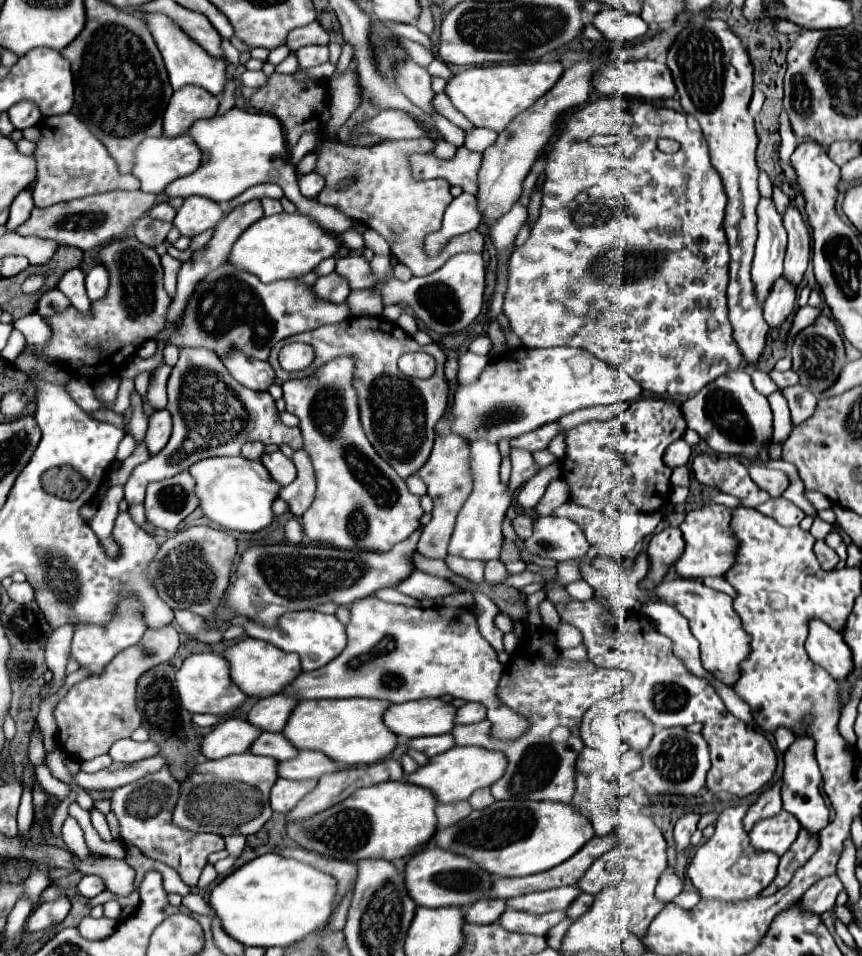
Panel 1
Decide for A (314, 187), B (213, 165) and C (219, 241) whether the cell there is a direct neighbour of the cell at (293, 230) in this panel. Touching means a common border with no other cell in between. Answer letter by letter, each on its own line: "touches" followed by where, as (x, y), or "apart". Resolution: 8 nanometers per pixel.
A: apart
B: touches (317, 223)
C: touches (241, 234)

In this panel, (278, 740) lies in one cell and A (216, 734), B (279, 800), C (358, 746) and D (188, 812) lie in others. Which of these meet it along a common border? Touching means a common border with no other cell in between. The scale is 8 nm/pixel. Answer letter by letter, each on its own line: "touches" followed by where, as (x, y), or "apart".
A: touches (253, 741)
B: apart
C: touches (289, 741)
D: touches (263, 756)

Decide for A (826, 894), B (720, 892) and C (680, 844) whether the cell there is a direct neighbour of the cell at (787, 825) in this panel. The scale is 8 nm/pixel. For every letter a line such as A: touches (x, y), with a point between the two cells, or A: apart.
A: apart
B: touches (758, 848)
C: apart

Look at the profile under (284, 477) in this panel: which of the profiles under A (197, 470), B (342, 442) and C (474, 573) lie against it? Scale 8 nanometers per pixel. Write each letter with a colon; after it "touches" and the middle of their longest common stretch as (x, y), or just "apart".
A: touches (269, 473)
B: apart
C: apart

